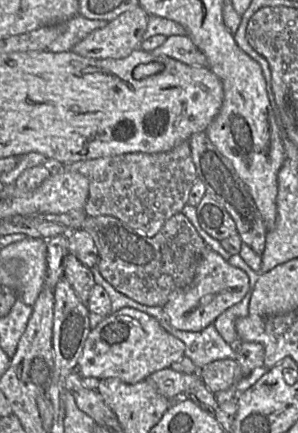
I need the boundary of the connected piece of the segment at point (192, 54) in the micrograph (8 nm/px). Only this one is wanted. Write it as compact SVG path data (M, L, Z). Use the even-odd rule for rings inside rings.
M172 35L151 51L154 55L166 55L187 65L207 66L205 54L188 35Z

